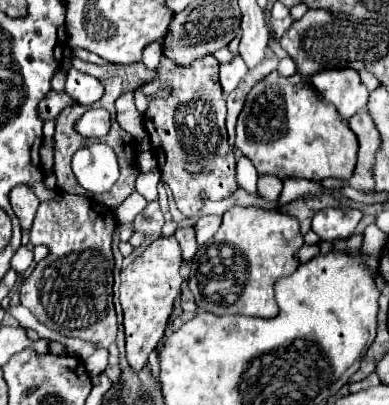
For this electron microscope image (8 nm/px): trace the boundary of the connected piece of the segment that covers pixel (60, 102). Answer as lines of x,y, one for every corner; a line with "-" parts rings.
47,92
47,96
39,102
39,116
41,116
41,120
43,122
47,122
47,120
55,120
55,116
63,110
63,108
67,108
67,106
71,106
73,104
73,100
69,100
69,96
65,94
65,92

